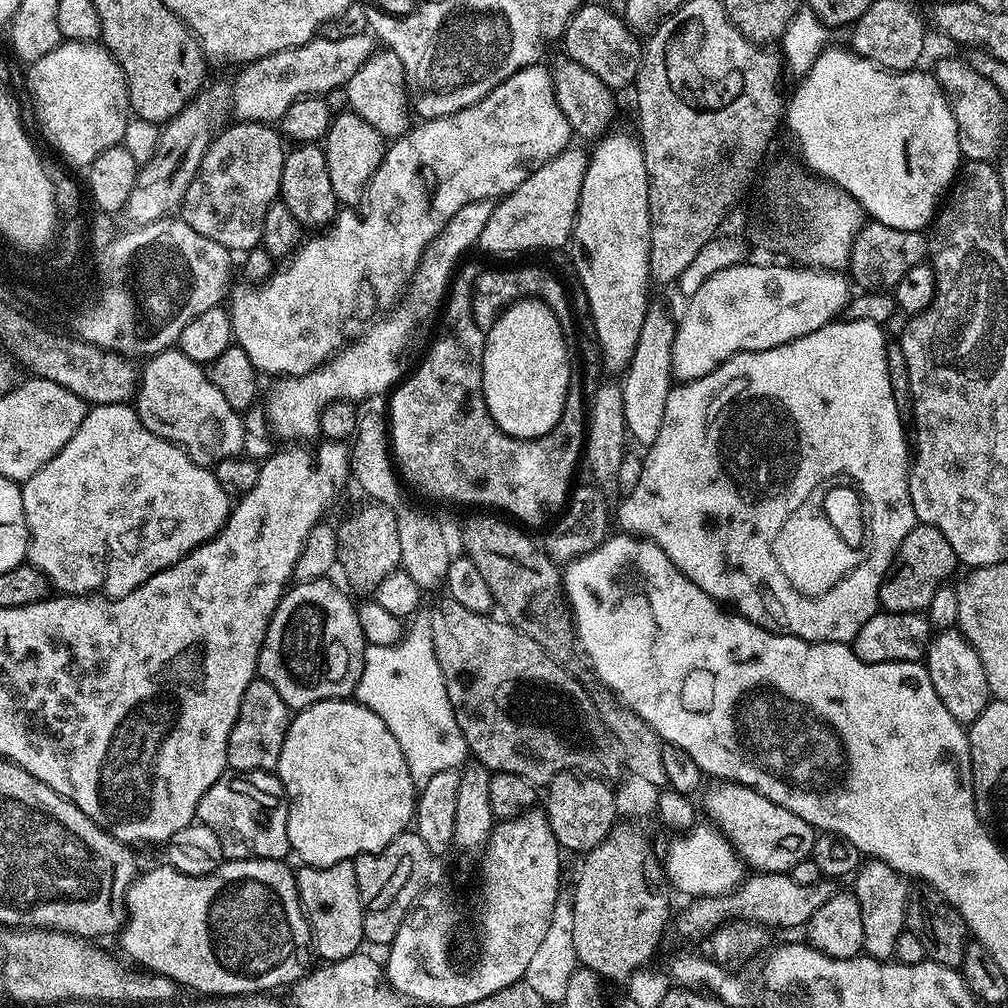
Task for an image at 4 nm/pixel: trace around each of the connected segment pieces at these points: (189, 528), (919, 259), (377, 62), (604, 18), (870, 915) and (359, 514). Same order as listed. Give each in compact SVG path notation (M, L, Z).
M128 402L98 404L89 407L86 418L82 418L82 426L78 426L74 438L70 438L70 442L66 442L66 446L62 446L62 450L58 450L58 454L54 454L54 458L50 458L50 462L46 462L46 466L42 466L30 479L23 481L20 493L22 494L22 510L28 527L27 563L36 568L51 587L53 584L57 588L55 590L57 593L65 596L103 593L105 597L115 598L130 594L154 574L166 570L172 564L177 564L182 557L193 552L198 545L214 539L224 529L228 513L234 507L226 490L222 490L222 486L218 486L218 478L211 467L197 467L179 445L172 444L151 433L139 420L135 407Z
M872 220L871 222L861 223L860 229L852 242L847 271L850 273L851 279L855 281L857 285L860 283L861 286L864 287L861 289L892 290L895 289L898 282L902 282L904 275L908 273L913 266L925 263L929 252L930 244L923 231L911 232L910 230L898 230L894 226L886 226L882 222Z
M387 50L373 51L372 55L354 70L354 74L347 82L349 102L347 107L357 112L374 130L378 130L386 138L395 138L404 135L410 127L410 101L408 86L404 79L402 58L398 54Z
M581 3L580 8L572 15L572 20L564 27L562 37L563 51L578 66L586 66L590 74L602 78L607 88L619 90L635 81L640 69L642 44L636 33L628 29L619 15L600 4Z
M874 859L861 863L855 873L855 880L854 895L858 898L858 906L862 906L864 952L875 960L891 961L896 955L898 938L906 930L904 919L910 891L909 881L895 872L889 864Z
M375 502L365 503L357 512L350 513L341 524L335 525L338 538L336 558L339 571L344 571L344 576L348 579L347 587L364 592L360 594L372 594L384 578L401 567L401 547L395 514L391 509Z

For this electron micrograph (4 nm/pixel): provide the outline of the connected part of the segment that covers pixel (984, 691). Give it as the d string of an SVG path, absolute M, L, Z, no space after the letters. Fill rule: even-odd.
M955 627L937 631L929 639L928 651L925 652L922 663L928 669L930 682L934 682L934 690L938 690L938 698L942 698L942 706L946 706L946 710L950 710L950 714L954 714L954 718L961 724L971 725L988 705L990 693L986 672L982 670L978 654L967 638Z

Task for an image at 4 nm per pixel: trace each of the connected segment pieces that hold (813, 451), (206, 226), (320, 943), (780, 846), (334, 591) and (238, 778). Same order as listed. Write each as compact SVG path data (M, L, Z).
M851 318L852 320L841 319L839 322L833 322L822 326L822 330L814 330L814 334L806 334L802 338L798 338L794 342L786 342L782 346L774 346L770 350L762 350L761 352L739 352L736 356L731 356L726 362L722 362L714 369L710 374L706 374L702 378L697 380L685 380L683 382L673 383L669 390L669 397L666 398L666 410L665 418L662 421L662 428L658 433L657 441L652 444L651 447L647 449L646 455L643 457L643 466L641 478L638 479L638 484L634 486L632 492L627 493L623 497L625 499L620 504L620 509L616 508L614 512L615 523L620 523L619 531L624 534L635 534L638 536L643 536L647 539L654 541L654 543L661 548L666 554L666 558L670 558L670 562L674 562L674 566L678 566L678 570L682 570L682 574L686 574L686 578L690 578L690 582L694 582L702 590L706 590L706 594L712 593L712 560L716 560L716 548L708 548L708 540L712 542L712 538L708 538L708 526L706 526L706 516L708 516L708 510L714 510L714 502L722 502L722 500L730 500L726 498L726 492L730 492L732 488L726 488L726 482L738 482L738 502L740 498L758 498L758 510L764 508L764 504L770 504L770 510L774 508L774 516L785 517L791 509L796 508L796 505L800 505L801 501L804 500L805 496L811 492L812 487L821 480L821 478L826 478L826 482L832 482L832 484L838 484L842 478L836 476L836 472L844 470L844 480L852 480L852 489L854 490L854 495L856 496L867 496L868 498L868 513L872 515L872 540L874 541L874 547L872 547L872 568L880 568L880 573L885 576L888 572L888 568L892 565L892 560L896 556L896 551L898 546L902 542L902 538L906 538L906 534L910 534L910 530L918 523L916 515L914 514L914 506L910 502L910 490L908 489L908 470L910 467L910 440L906 435L906 424L902 419L898 407L894 404L894 395L891 394L890 388L890 377L889 371L886 368L886 336L884 336L885 329L879 324L870 322L869 320L861 320L859 318Z
M258 120L229 123L223 132L213 138L211 146L206 150L200 168L184 195L180 218L193 227L195 233L226 245L233 253L242 254L255 248L260 244L266 210L270 210L280 195L285 151L285 141L272 124L261 124Z
M343 860L334 866L314 868L297 867L294 872L296 890L300 895L300 906L308 920L308 929L312 935L311 951L316 952L324 962L341 960L357 955L364 938L364 911L358 894L358 878L353 861Z
M720 782L708 796L708 812L711 821L726 834L749 869L757 873L791 873L798 862L809 859L816 841L817 829L811 828L798 814L790 814L786 806L770 802L754 789L741 784Z
M325 578L305 584L293 583L274 610L272 621L266 630L266 638L260 647L256 667L259 679L270 682L270 686L278 690L282 702L286 702L290 710L309 708L314 702L323 700L351 697L356 691L356 684L362 678L366 641L362 626L358 626L356 604L348 601L349 593L343 587L335 588L330 581L331 579Z
M225 771L196 803L196 820L218 834L225 860L284 860L289 855L288 798L284 794L284 783L272 772Z

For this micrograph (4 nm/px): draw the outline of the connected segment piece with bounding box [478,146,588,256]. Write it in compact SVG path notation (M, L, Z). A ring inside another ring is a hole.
M569 146L550 158L550 162L538 166L522 186L493 207L490 222L486 222L480 235L479 251L489 252L492 256L508 256L511 252L536 252L539 248L560 248L569 243L587 165L586 152Z

